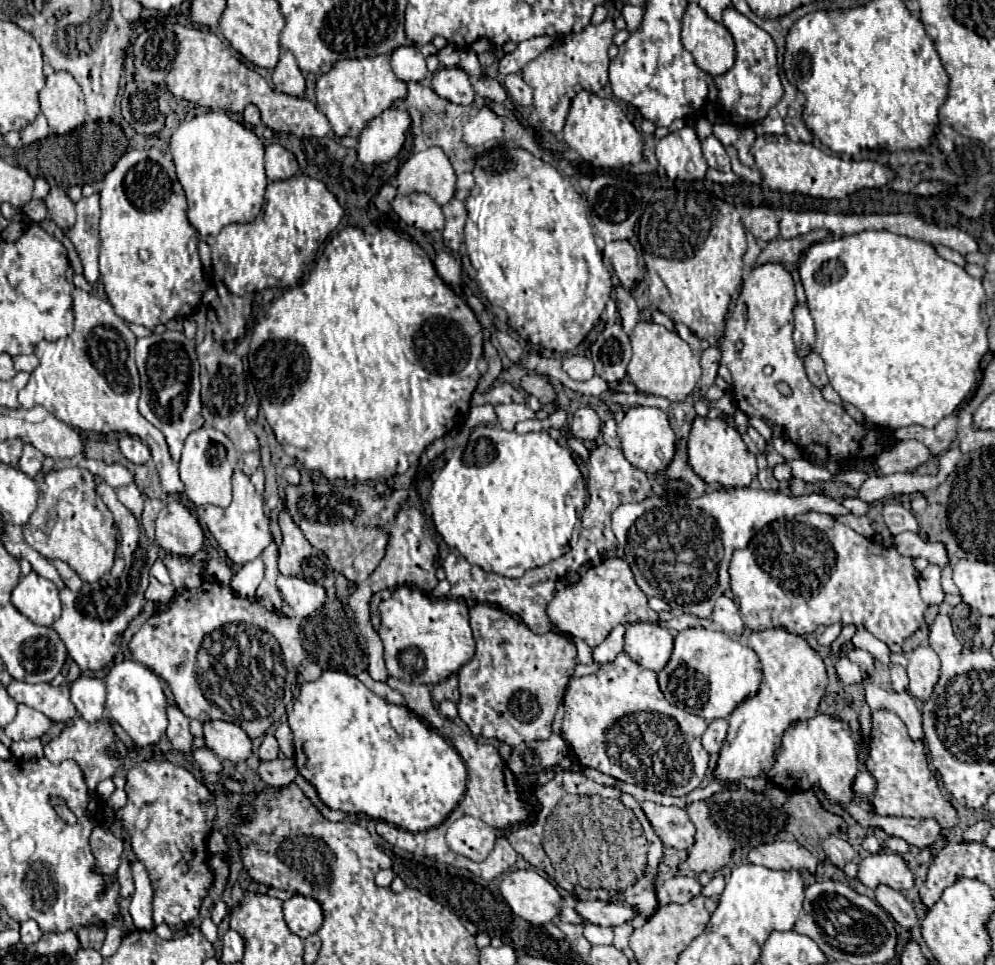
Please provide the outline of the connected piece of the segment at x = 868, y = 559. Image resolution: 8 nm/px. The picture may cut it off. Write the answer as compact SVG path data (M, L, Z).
M805 513L793 519L777 519L757 531L745 549L733 553L729 567L731 591L735 593L745 627L763 631L781 627L793 635L813 633L819 625L863 625L887 645L903 643L923 623L927 605L919 595L917 569L911 557L903 557L895 547L879 547L871 539L855 533L835 517L821 513Z

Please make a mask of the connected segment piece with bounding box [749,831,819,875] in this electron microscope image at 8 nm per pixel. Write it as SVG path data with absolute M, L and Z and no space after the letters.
M781 831L775 836L773 843L757 845L749 849L749 861L755 865L763 865L767 869L779 871L807 871L811 875L817 873L817 857L801 847L791 833Z

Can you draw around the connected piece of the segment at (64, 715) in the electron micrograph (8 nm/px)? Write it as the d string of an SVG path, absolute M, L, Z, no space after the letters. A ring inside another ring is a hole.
M13 679L7 685L7 691L17 703L25 703L45 713L51 721L63 721L69 725L69 721L73 721L73 717L77 715L77 709L73 709L73 703L69 701L67 685L59 685L59 687L51 687L49 683L29 685L25 681Z

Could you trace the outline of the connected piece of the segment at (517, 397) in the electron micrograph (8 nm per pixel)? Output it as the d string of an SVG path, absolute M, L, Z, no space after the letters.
M501 383L489 389L487 393L473 393L471 405L485 405L485 403L499 405L499 403L517 403L517 401L521 401L521 391L511 387L509 383Z

